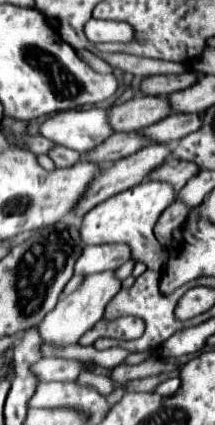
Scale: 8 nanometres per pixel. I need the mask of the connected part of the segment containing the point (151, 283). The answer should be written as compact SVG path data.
M147 269L143 275L137 277L137 281L133 283L131 289L121 289L107 305L105 309L105 319L113 319L113 317L123 317L123 315L137 315L145 321L145 333L141 339L135 341L113 341L113 339L99 339L95 341L95 349L109 349L109 347L123 347L131 353L141 353L141 351L151 351L157 349L163 341L167 341L171 335L175 335L175 307L178 300L187 290L189 285L179 287L177 291L173 291L171 295L163 295L159 291L160 273Z

